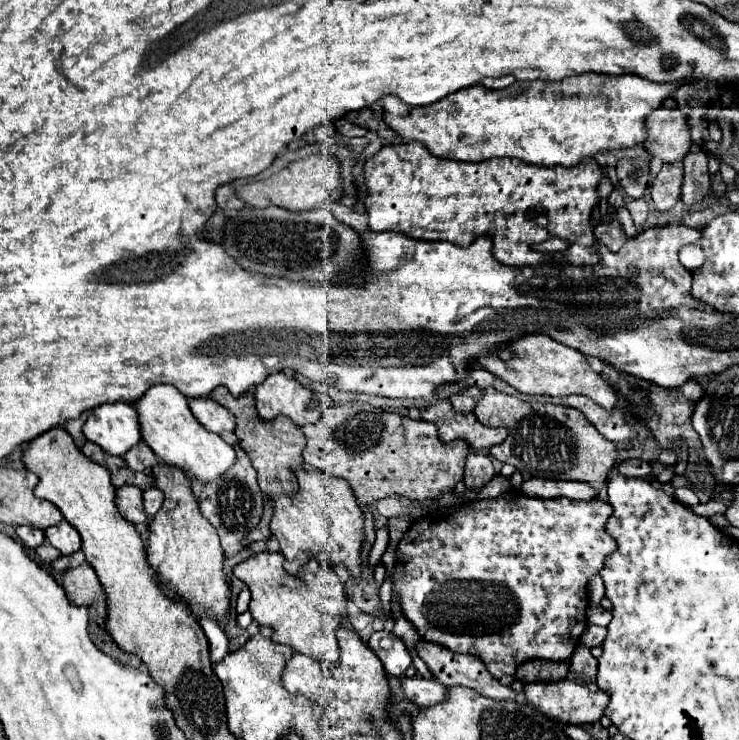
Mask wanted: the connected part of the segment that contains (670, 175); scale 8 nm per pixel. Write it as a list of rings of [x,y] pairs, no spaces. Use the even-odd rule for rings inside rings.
[[[663,163],[655,183],[651,187],[651,197],[657,211],[669,211],[681,199],[681,185],[683,185],[683,169],[681,165]]]

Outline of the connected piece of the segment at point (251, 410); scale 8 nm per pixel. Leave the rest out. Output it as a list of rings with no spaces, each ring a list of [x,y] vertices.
[[[217,387],[211,393],[211,399],[215,399],[217,403],[221,403],[223,407],[227,407],[235,417],[237,417],[237,443],[239,447],[249,455],[255,471],[259,473],[259,487],[263,493],[263,519],[261,523],[247,535],[249,541],[267,541],[271,537],[271,529],[269,529],[269,521],[273,517],[275,511],[275,495],[287,495],[293,497],[297,495],[297,479],[295,479],[295,471],[303,469],[303,447],[305,447],[305,435],[303,431],[291,423],[291,419],[287,417],[277,417],[273,421],[259,421],[257,413],[255,413],[255,399],[251,393],[245,393],[241,397],[233,397],[225,387]]]

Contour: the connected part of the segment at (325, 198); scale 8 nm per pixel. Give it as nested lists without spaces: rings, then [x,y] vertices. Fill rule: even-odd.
[[[311,155],[305,159],[297,159],[265,181],[247,183],[241,191],[237,191],[237,195],[251,207],[263,209],[269,205],[277,205],[297,213],[317,209],[319,205],[325,205],[325,203],[337,203],[343,197],[341,163],[337,157],[331,157],[331,155]]]

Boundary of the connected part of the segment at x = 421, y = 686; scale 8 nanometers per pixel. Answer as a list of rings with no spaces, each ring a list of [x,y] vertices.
[[[403,677],[401,683],[403,683],[403,691],[405,691],[407,699],[411,699],[413,703],[417,703],[421,707],[431,707],[433,703],[441,703],[443,699],[447,699],[447,687],[443,683],[439,683],[437,679]]]

